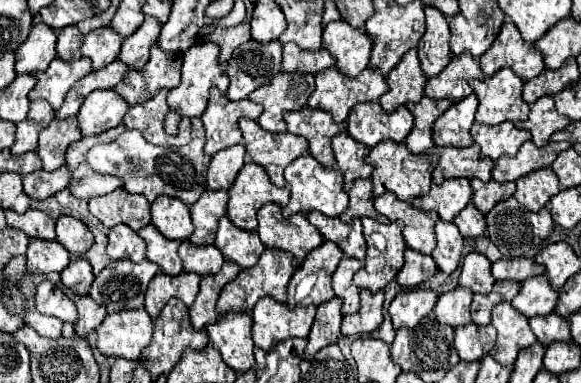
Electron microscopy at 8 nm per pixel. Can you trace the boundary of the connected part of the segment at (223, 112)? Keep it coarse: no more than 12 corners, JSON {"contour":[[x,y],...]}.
{"contour":[[210,88],[204,152],[242,142],[238,120],[256,120],[262,106],[250,100],[230,102]]}

